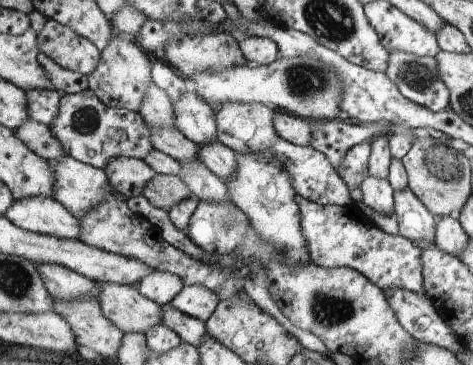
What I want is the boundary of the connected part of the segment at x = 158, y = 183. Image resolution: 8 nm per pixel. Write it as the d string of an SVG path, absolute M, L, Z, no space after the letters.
M155 174L143 187L142 193L155 207L170 210L193 192L175 174Z

